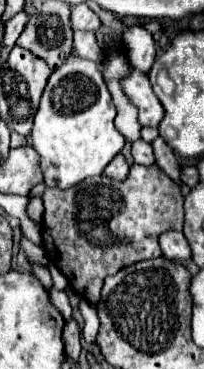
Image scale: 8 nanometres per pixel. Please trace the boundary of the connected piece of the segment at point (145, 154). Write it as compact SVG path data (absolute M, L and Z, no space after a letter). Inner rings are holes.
M138 139L132 143L132 157L136 163L140 165L152 165L154 163L154 155L152 155L152 145Z

